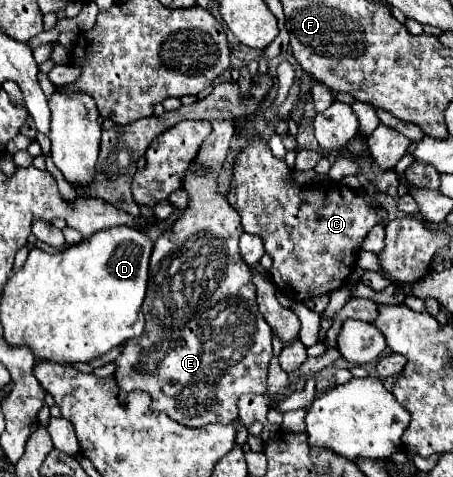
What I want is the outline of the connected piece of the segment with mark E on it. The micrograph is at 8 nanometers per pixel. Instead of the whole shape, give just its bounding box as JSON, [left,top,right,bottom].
[114,121,272,427]

